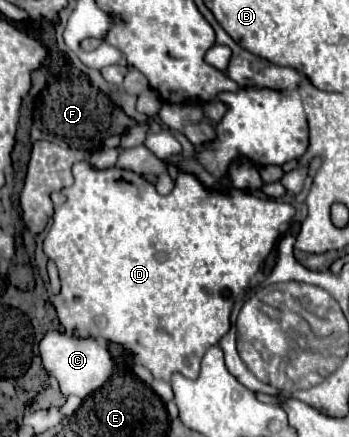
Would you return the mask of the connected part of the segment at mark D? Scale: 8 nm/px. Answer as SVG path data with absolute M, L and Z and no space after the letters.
M79 161L73 165L73 177L75 177L75 183L69 189L63 189L63 193L67 195L67 203L63 203L61 207L55 207L53 223L43 243L45 255L55 261L59 269L59 277L61 277L61 293L51 299L57 309L61 325L65 327L65 331L73 335L89 335L89 337L101 337L105 341L121 343L133 355L133 361L147 367L157 379L169 381L169 375L173 375L173 371L181 371L185 377L195 379L199 375L199 365L207 347L217 345L219 339L229 331L231 327L229 315L231 315L231 307L235 299L245 289L245 285L249 285L251 277L259 271L261 261L265 261L265 257L277 244L284 218L292 217L294 208L282 201L263 199L263 197L257 197L253 193L245 193L239 189L231 189L229 193L207 191L193 175L185 175L185 173L177 175L175 187L169 195L159 195L155 187L145 179L131 181L131 179L125 179L123 175L123 179L111 181L111 169L97 171L89 167L85 161Z

